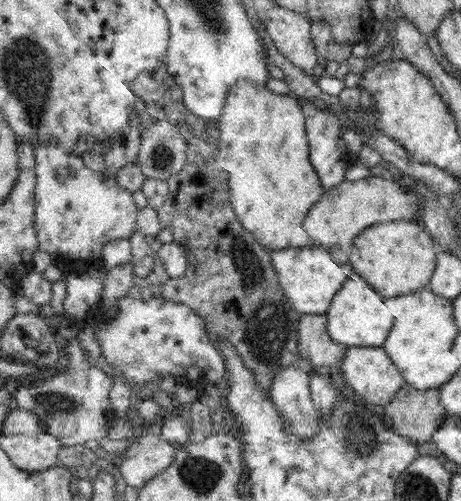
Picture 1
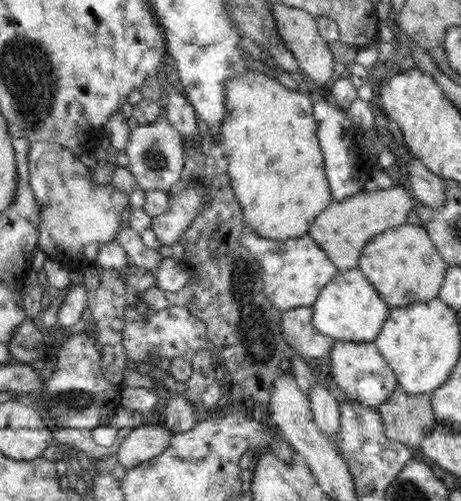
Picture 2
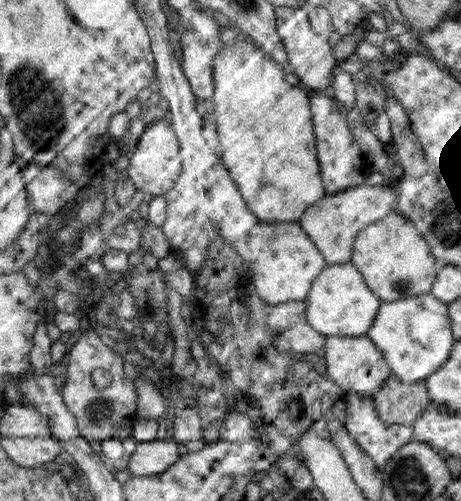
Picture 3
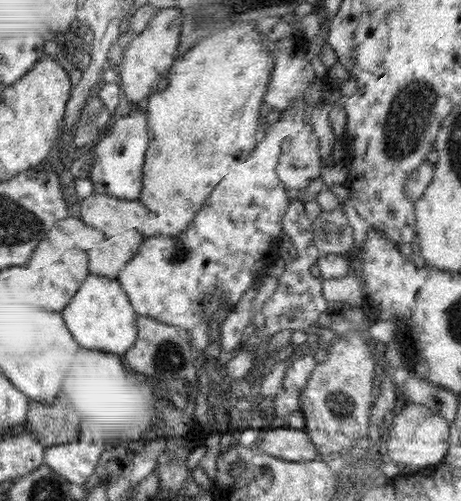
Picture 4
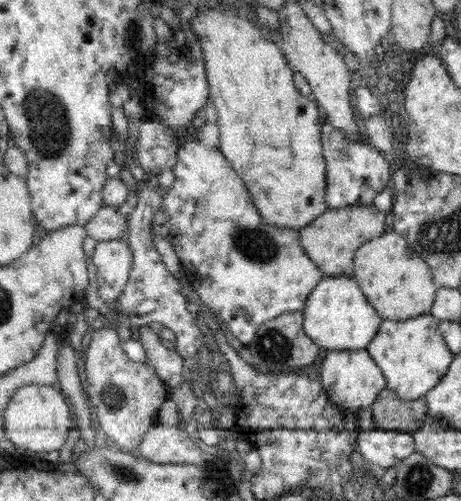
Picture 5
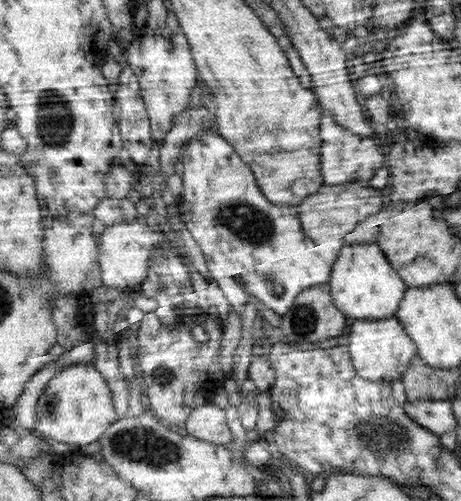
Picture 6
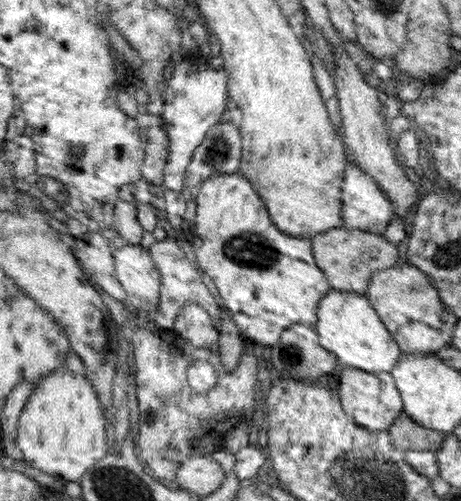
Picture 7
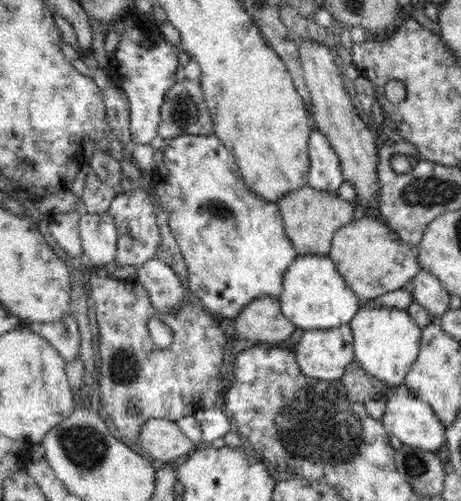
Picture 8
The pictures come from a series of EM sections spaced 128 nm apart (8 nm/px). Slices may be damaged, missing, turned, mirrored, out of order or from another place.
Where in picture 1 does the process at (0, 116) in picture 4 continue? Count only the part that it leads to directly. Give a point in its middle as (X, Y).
(411, 109)

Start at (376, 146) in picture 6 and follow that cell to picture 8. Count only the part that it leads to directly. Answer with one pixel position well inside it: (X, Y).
(327, 172)

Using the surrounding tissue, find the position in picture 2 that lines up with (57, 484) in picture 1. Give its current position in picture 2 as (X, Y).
(45, 476)

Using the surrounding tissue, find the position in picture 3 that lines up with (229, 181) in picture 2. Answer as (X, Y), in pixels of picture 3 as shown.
(222, 164)

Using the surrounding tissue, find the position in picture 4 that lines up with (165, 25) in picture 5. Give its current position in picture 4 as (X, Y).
(320, 24)

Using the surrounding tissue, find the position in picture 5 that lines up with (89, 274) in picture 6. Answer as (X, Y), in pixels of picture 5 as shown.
(79, 285)

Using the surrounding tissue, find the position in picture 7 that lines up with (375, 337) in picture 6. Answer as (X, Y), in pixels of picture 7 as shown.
(367, 387)

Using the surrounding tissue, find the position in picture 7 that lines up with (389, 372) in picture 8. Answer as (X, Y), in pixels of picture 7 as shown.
(441, 426)

